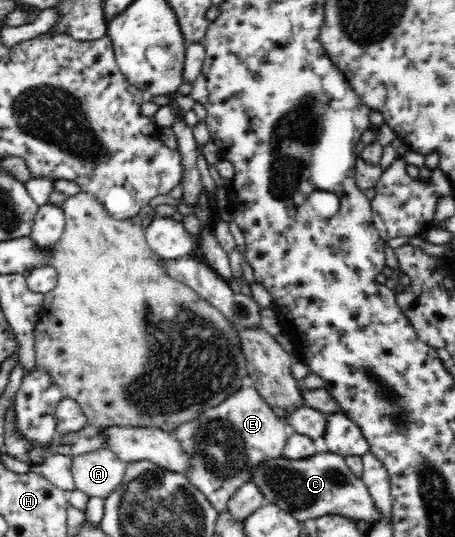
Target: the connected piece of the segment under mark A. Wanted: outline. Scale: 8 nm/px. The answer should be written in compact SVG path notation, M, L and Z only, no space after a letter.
M98 450L72 458L75 489L88 497L106 499L122 485L128 462L112 450Z

